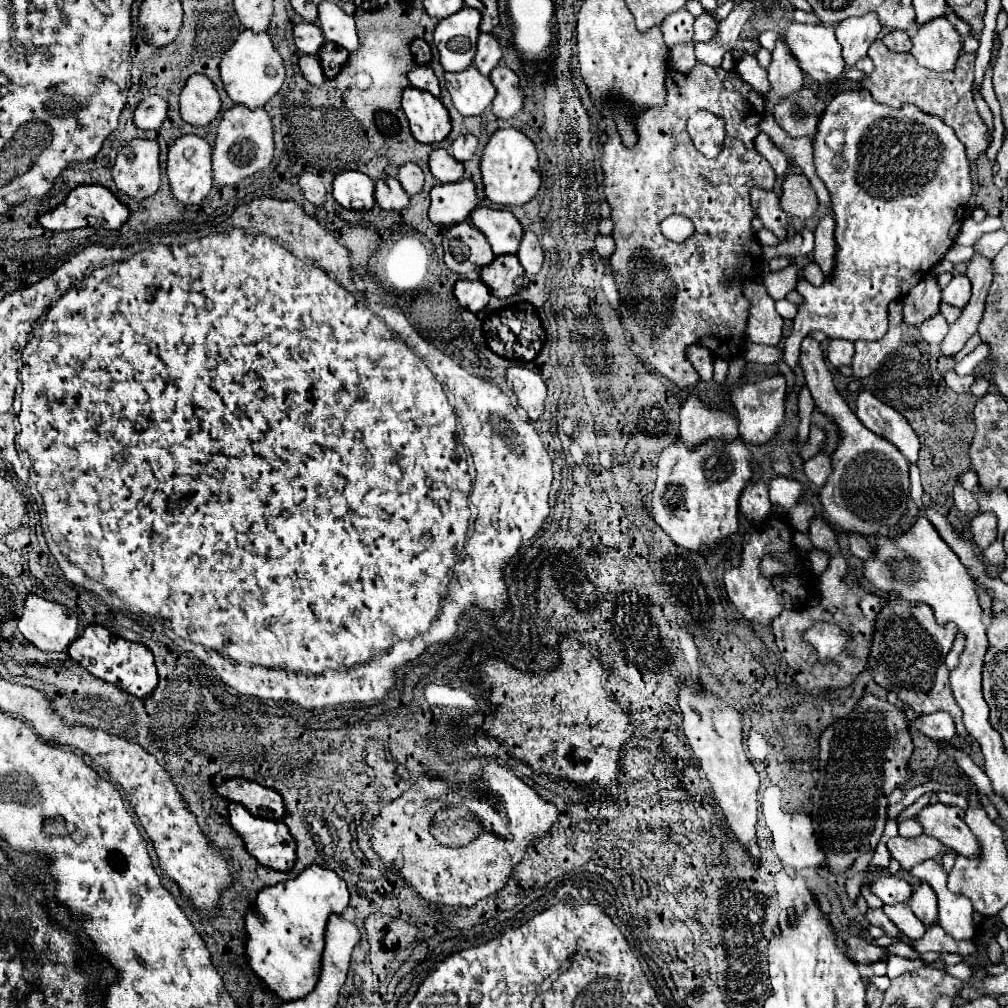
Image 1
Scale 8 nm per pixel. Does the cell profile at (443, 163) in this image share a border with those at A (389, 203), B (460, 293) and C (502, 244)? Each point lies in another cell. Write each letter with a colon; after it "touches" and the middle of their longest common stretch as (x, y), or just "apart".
A: apart
B: apart
C: apart

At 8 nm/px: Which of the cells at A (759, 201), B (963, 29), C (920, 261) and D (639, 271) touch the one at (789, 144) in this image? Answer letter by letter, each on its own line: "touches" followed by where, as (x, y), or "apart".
A: apart
B: apart
C: touches (812, 156)
D: touches (758, 123)

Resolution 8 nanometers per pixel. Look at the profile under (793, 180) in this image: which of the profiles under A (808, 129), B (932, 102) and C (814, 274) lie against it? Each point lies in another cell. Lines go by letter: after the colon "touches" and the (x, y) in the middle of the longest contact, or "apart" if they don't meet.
A: apart
B: apart
C: apart

